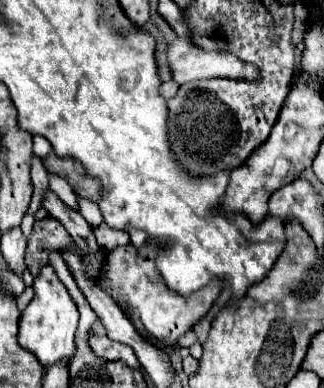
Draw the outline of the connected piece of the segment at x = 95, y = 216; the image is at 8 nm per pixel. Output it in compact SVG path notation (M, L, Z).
M77 196L77 202L79 202L79 212L93 228L103 222L101 212L99 212L99 206L95 202L85 200L83 196Z

